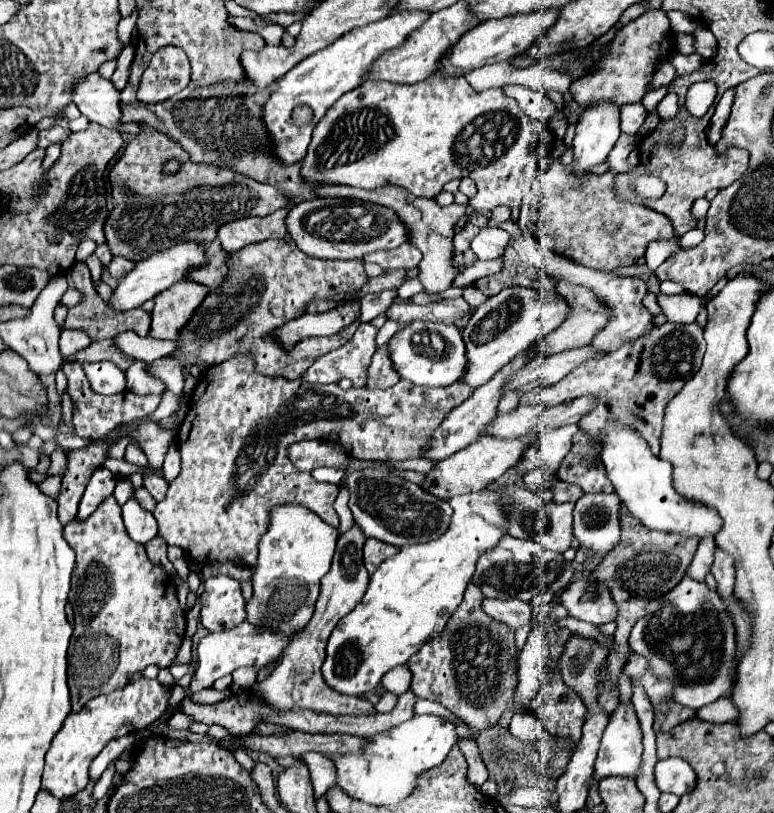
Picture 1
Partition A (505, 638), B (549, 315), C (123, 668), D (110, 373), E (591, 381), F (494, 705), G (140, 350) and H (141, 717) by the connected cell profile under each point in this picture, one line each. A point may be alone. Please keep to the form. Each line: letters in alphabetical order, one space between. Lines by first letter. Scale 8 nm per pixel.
A F
B
C
D
E
G
H

